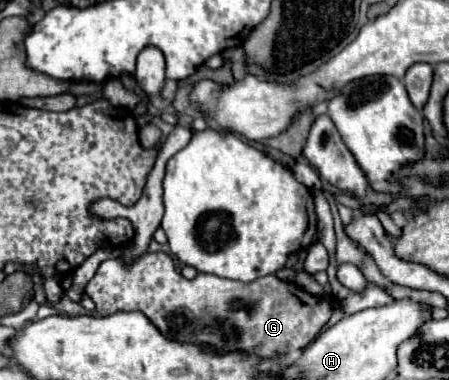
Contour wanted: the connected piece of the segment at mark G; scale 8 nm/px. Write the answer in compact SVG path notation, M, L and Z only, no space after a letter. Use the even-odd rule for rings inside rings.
M146 252L140 258L136 258L130 266L122 264L120 260L106 260L98 266L94 278L86 284L84 290L96 304L96 312L100 316L110 316L118 310L122 312L140 310L158 326L158 330L164 336L172 340L208 344L220 352L234 352L234 350L256 352L262 358L274 358L276 354L286 354L290 350L306 348L332 316L330 284L324 286L322 296L314 296L302 290L294 282L282 282L280 278L276 278L276 274L268 274L252 282L238 282L238 280L226 280L214 274L198 272L194 280L188 280L174 268L172 258L164 252L156 252L156 254Z

